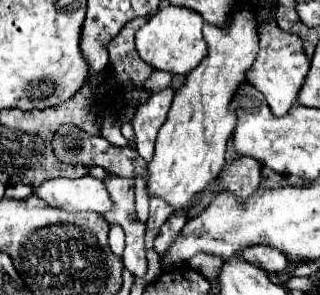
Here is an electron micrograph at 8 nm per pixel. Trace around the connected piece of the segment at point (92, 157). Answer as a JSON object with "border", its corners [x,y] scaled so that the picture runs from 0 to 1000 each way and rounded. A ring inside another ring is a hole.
{"border":[[[234,458],[234,498],[203,492],[197,519],[216,525],[228,546],[197,546],[197,553],[259,553],[259,559],[309,559],[328,580],[391,600],[391,607],[422,607],[447,600],[459,614],[459,553],[441,539],[441,525],[409,505],[409,498],[359,498],[347,492],[328,464],[291,464],[291,458]],[[222,512],[228,532],[222,532]]]}

